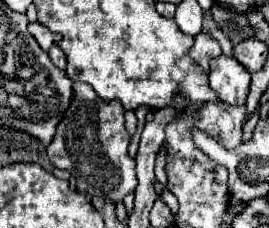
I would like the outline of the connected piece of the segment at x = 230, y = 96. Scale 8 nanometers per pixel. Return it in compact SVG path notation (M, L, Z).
M219 55L209 65L209 87L221 97L227 105L245 105L251 73L233 57Z

